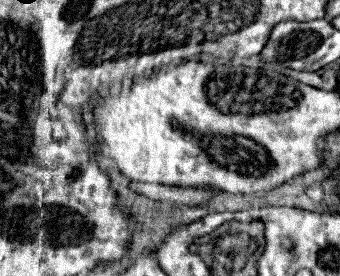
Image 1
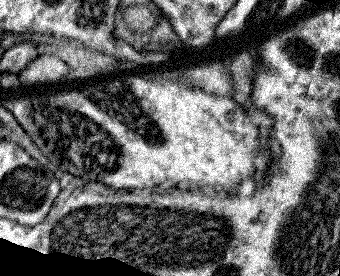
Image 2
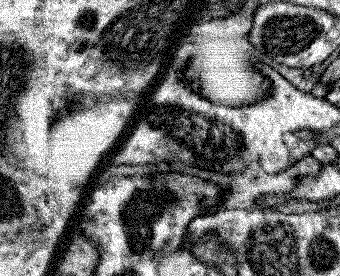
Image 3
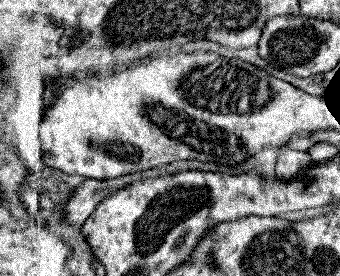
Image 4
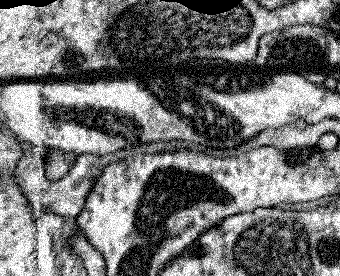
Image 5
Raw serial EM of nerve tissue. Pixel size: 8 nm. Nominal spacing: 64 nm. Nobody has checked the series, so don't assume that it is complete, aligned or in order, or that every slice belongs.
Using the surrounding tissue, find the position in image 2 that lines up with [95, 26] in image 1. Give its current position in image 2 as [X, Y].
[213, 254]

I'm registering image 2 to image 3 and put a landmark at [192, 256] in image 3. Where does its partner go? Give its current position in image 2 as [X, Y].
[175, 32]

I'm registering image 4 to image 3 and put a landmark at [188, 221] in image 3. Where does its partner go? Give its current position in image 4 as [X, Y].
[201, 226]

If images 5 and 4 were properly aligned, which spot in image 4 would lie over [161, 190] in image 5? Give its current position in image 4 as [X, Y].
[162, 204]

